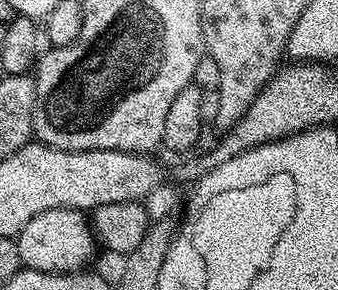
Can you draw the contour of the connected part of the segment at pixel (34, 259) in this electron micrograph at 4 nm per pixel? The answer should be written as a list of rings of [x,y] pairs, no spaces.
[[[48,209],[19,231],[16,236],[18,252],[23,268],[31,271],[80,271],[94,255],[96,240],[92,230],[92,223],[83,212],[72,209]]]

